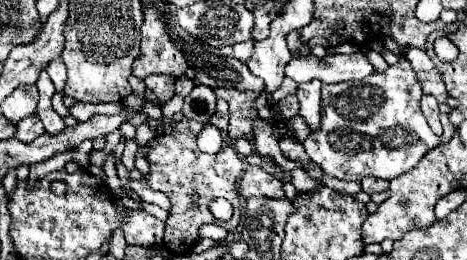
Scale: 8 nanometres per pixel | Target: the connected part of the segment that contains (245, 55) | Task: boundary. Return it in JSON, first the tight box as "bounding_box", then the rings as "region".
{"bounding_box":[233,40,253,62],"region":[[[247,40],[247,42],[239,42],[233,46],[233,56],[241,62],[247,62],[251,58],[251,52],[253,52],[253,42]]]}

